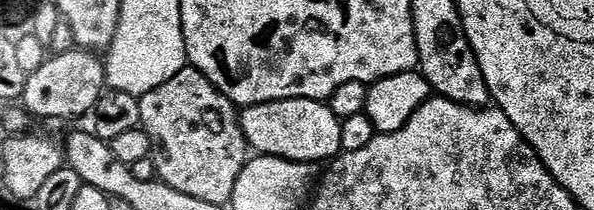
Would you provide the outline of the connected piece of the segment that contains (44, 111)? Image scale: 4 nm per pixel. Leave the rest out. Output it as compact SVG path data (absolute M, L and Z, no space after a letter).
M75 48L63 54L51 53L38 71L28 74L20 102L35 119L85 119L106 89L105 61L95 51Z

